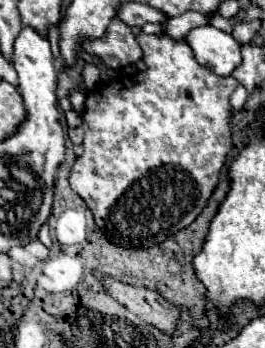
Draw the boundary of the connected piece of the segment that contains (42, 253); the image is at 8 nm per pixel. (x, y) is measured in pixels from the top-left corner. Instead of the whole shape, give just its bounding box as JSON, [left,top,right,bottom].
[23,240,49,260]

